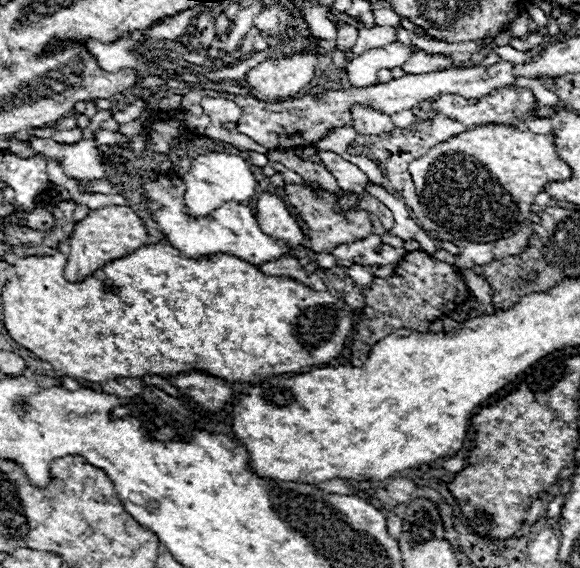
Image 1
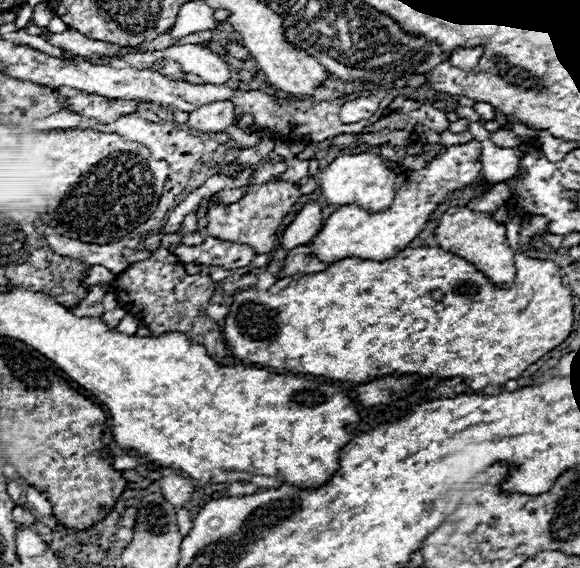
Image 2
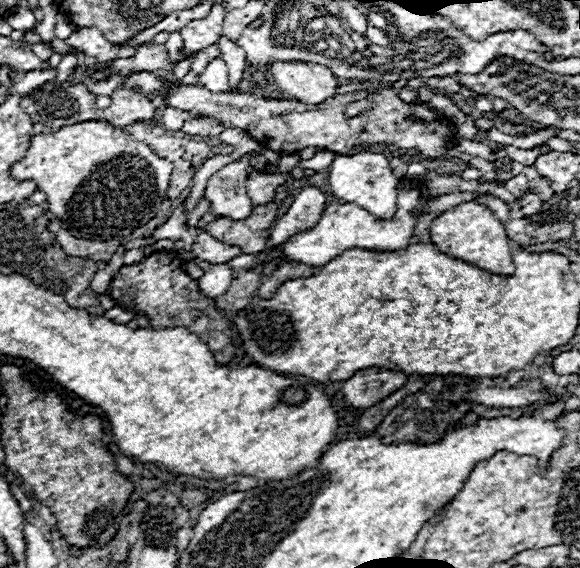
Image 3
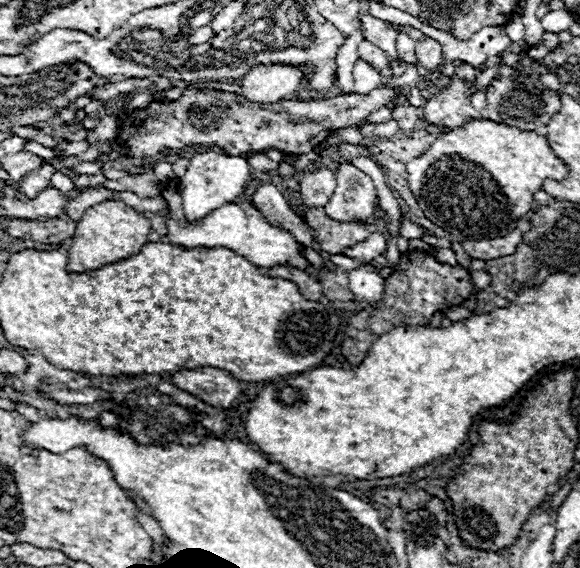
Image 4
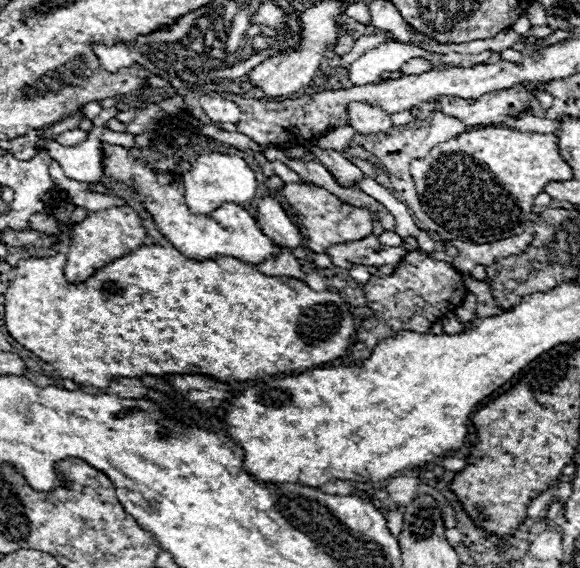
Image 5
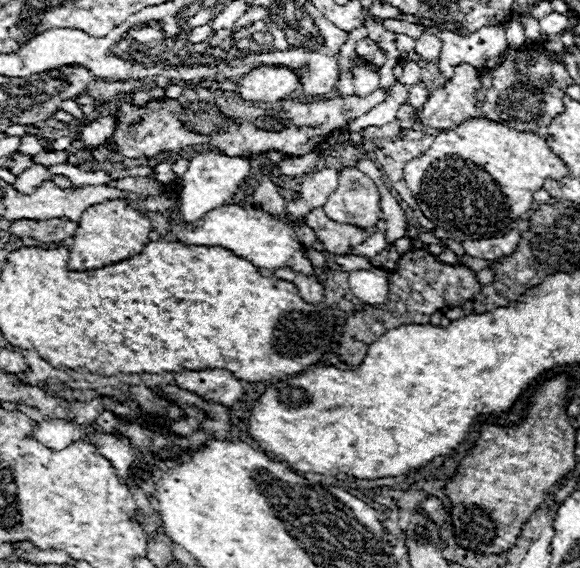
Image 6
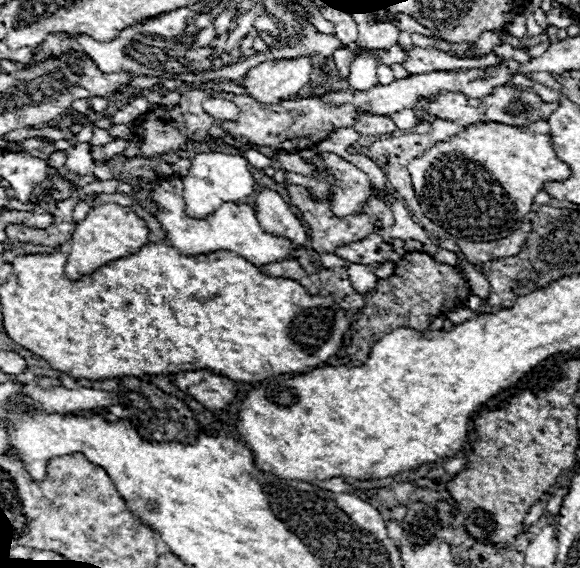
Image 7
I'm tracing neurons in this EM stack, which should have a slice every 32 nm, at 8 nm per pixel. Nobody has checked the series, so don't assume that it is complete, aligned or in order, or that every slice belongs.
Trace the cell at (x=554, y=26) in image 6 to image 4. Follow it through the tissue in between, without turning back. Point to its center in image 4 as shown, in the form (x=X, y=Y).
(x=558, y=21)

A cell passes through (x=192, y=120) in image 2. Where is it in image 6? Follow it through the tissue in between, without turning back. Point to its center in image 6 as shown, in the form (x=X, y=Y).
(x=392, y=130)

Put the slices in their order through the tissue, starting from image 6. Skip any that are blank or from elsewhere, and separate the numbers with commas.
6, 4, 3, 7, 1, 5, 2

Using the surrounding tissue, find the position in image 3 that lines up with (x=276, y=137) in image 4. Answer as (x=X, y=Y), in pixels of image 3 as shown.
(x=303, y=137)

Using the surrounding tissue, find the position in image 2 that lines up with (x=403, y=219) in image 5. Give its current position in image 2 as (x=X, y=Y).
(x=176, y=219)

